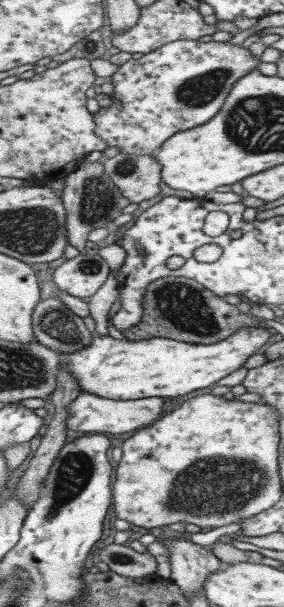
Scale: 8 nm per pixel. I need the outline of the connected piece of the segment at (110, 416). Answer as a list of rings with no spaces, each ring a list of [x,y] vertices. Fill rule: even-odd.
[[[81,391],[78,397],[66,409],[69,411],[66,425],[70,431],[84,431],[84,433],[128,433],[152,425],[163,415],[164,398],[145,397],[137,400],[113,400],[98,397],[95,393]]]

